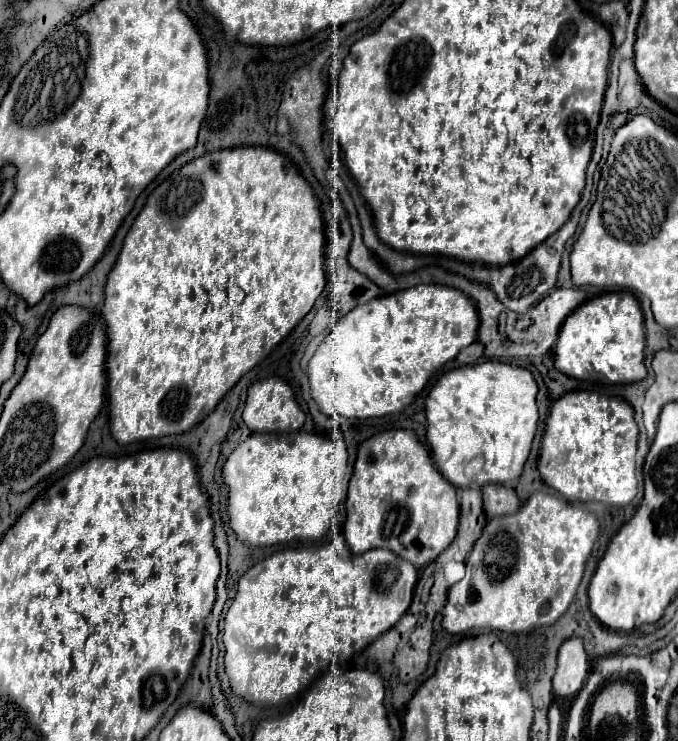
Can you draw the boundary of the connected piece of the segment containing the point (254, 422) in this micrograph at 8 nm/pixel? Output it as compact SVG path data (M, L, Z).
M267 378L249 388L243 422L253 432L291 432L303 426L305 414L285 382Z

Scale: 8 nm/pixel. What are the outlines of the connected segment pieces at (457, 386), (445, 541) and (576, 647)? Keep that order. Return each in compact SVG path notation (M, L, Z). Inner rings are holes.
M497 360L443 374L425 406L427 440L439 472L461 488L519 480L537 432L537 392L539 386L527 368Z
M387 430L361 442L353 476L349 480L345 506L345 542L353 554L365 554L373 548L387 548L401 558L407 558L417 568L433 562L453 542L459 524L459 502L455 498L455 488L435 470L429 450L411 430Z
M569 638L561 644L559 648L559 658L557 658L557 672L553 676L553 690L561 698L573 698L585 678L589 676L589 658L587 652L583 650L583 640L581 638Z

